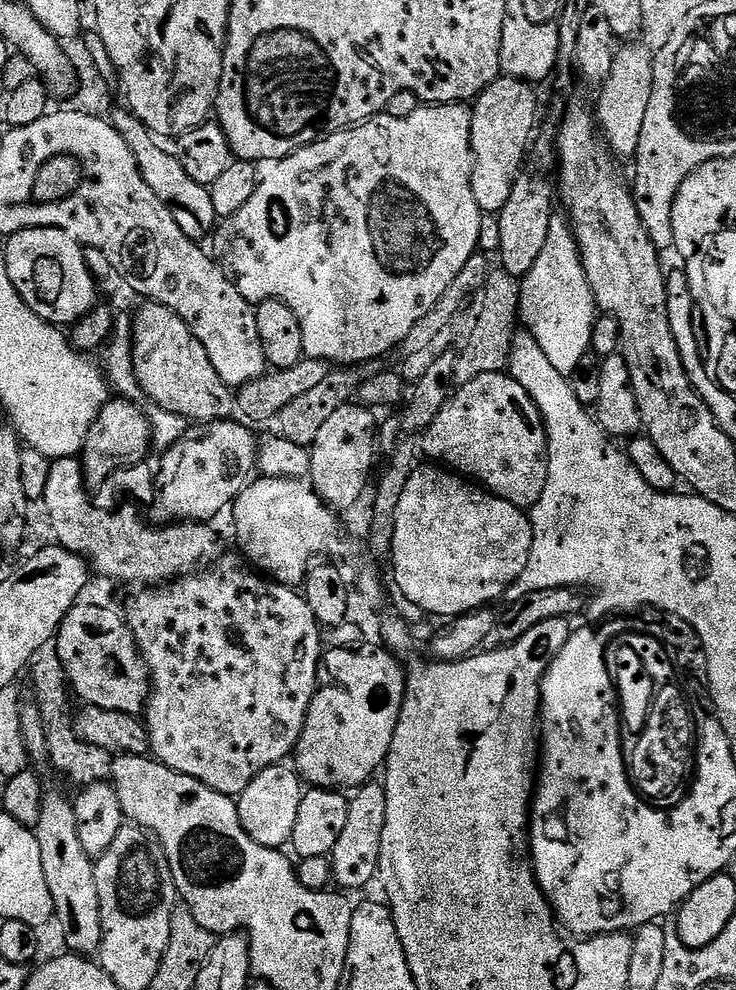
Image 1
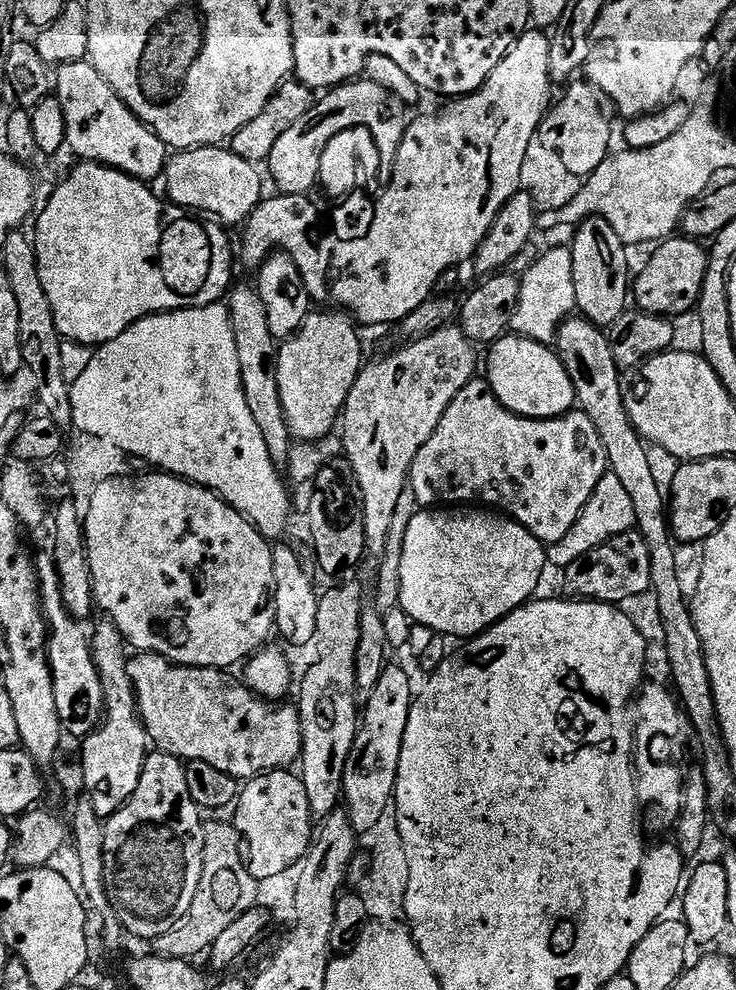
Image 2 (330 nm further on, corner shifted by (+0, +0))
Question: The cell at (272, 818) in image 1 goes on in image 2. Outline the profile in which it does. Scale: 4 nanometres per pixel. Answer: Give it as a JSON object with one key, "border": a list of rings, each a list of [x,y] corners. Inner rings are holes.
{"border":[[[277,770],[265,772],[262,776],[255,776],[247,781],[235,801],[236,818],[234,825],[240,832],[243,843],[246,845],[246,865],[248,872],[256,881],[273,877],[284,870],[294,867],[303,860],[308,852],[308,845],[312,842],[314,817],[311,812],[310,802],[307,801],[306,787],[299,775],[291,776],[291,771]]]}

